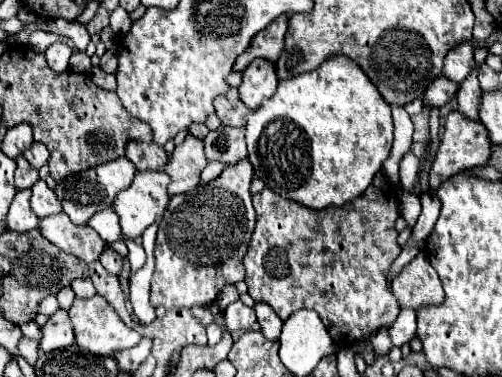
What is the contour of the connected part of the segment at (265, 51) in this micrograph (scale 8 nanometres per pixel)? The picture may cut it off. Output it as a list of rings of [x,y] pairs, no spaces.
[[[281,16],[281,18],[273,20],[271,26],[261,30],[261,34],[257,34],[257,38],[253,38],[249,50],[245,50],[245,54],[241,54],[241,58],[237,58],[235,70],[245,70],[253,62],[253,58],[265,58],[269,62],[277,62],[283,52],[287,26],[289,26],[289,16]]]

